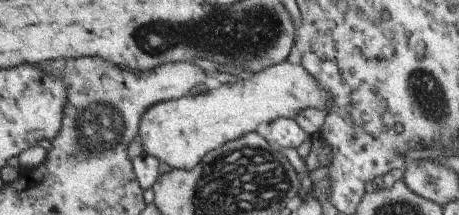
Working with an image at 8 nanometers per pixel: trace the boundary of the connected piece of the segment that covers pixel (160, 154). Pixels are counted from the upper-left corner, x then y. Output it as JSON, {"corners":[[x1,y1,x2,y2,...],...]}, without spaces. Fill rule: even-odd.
{"corners":[[285,60,277,66,265,68,263,74,253,74,237,84,225,84,201,96,151,105,141,115,135,140,143,143,141,154,154,156,158,162,167,162,171,168,189,170,209,150,253,132,257,124,271,122,279,116,293,119,297,110,307,107,329,111,330,97,301,65,292,66]]}

